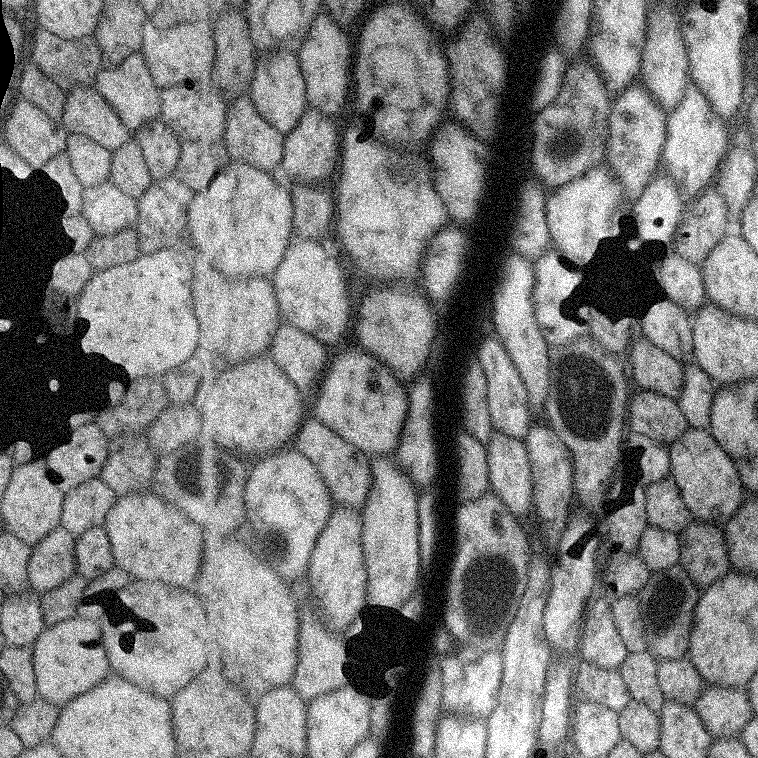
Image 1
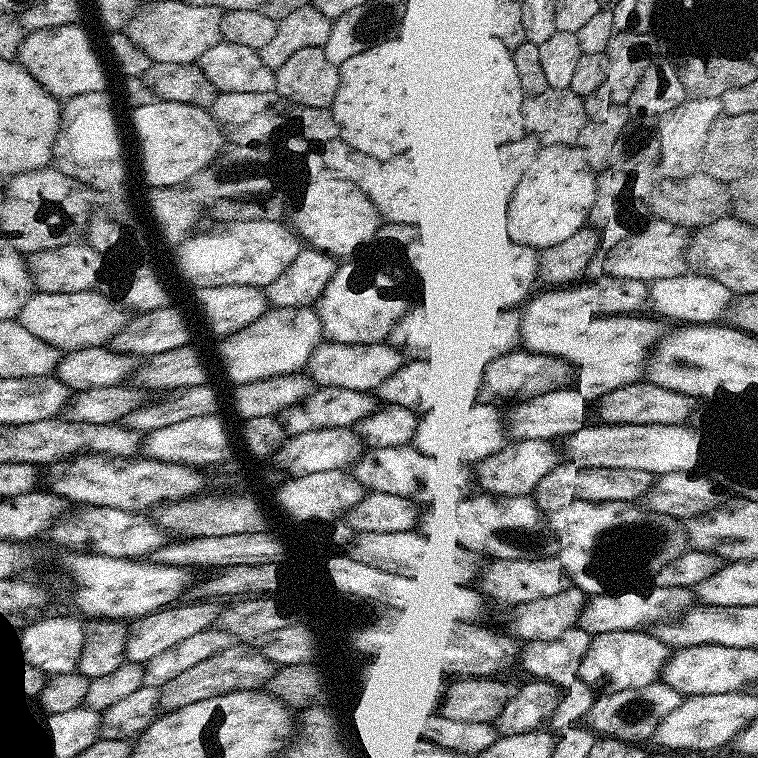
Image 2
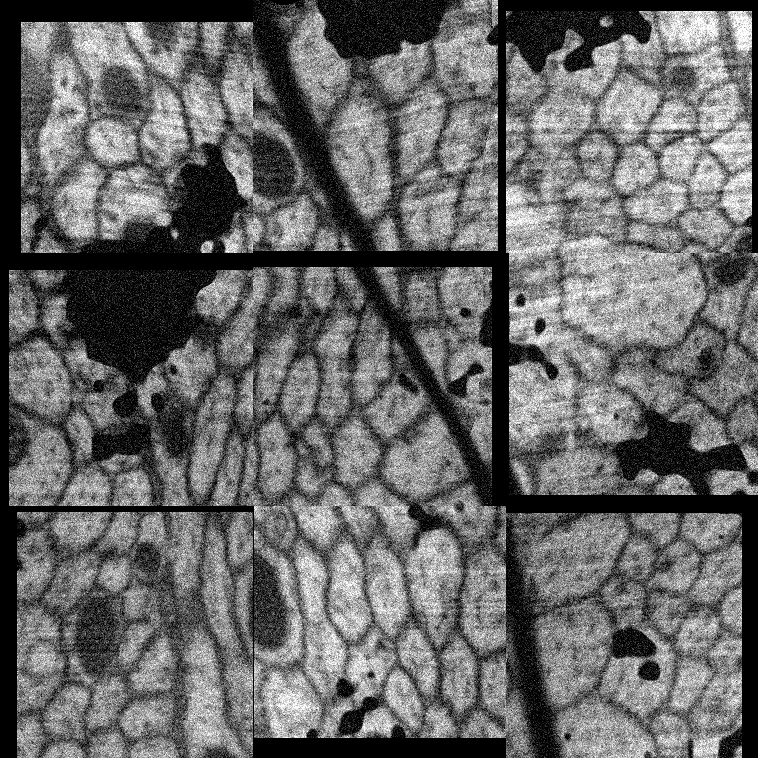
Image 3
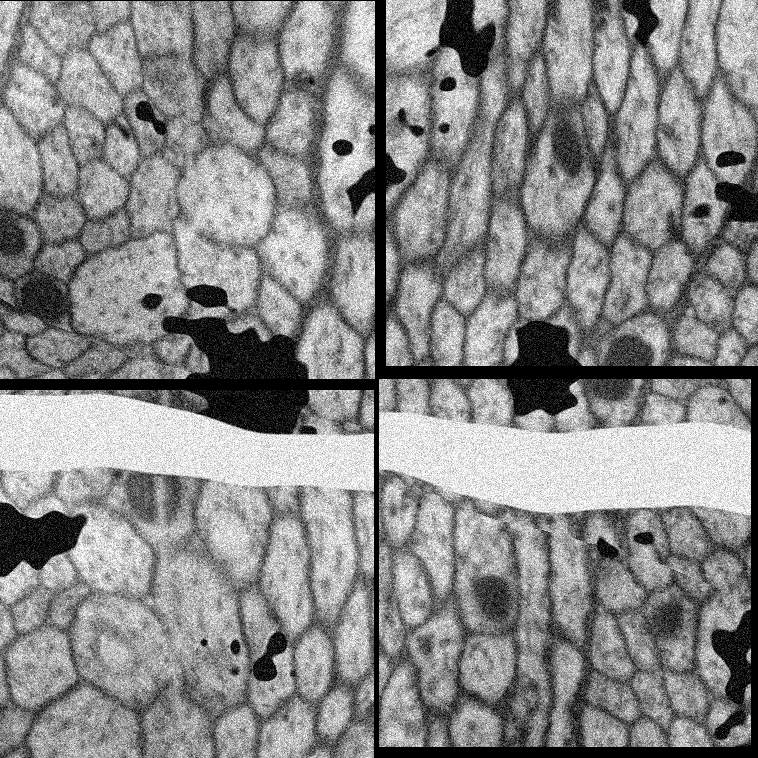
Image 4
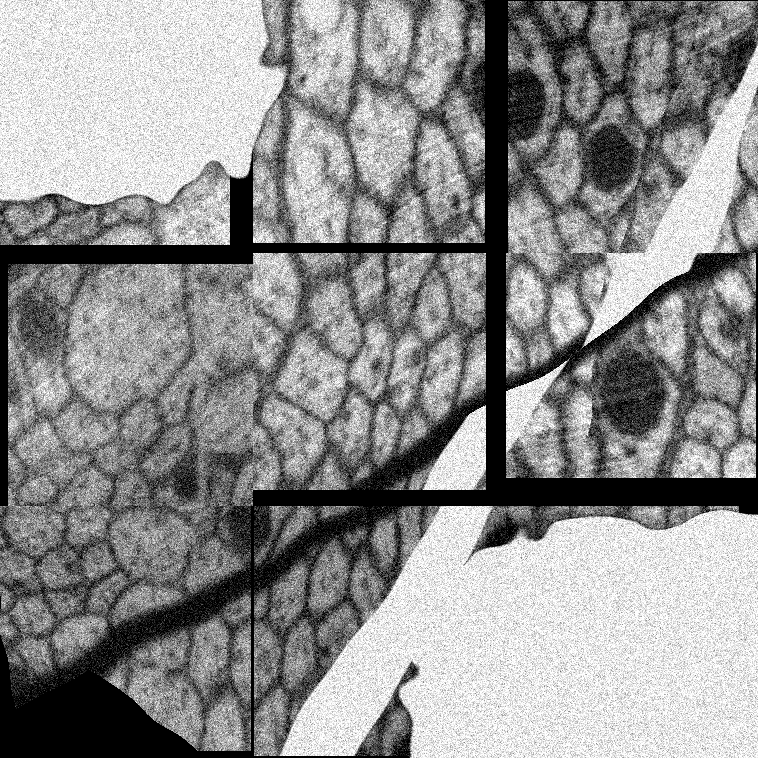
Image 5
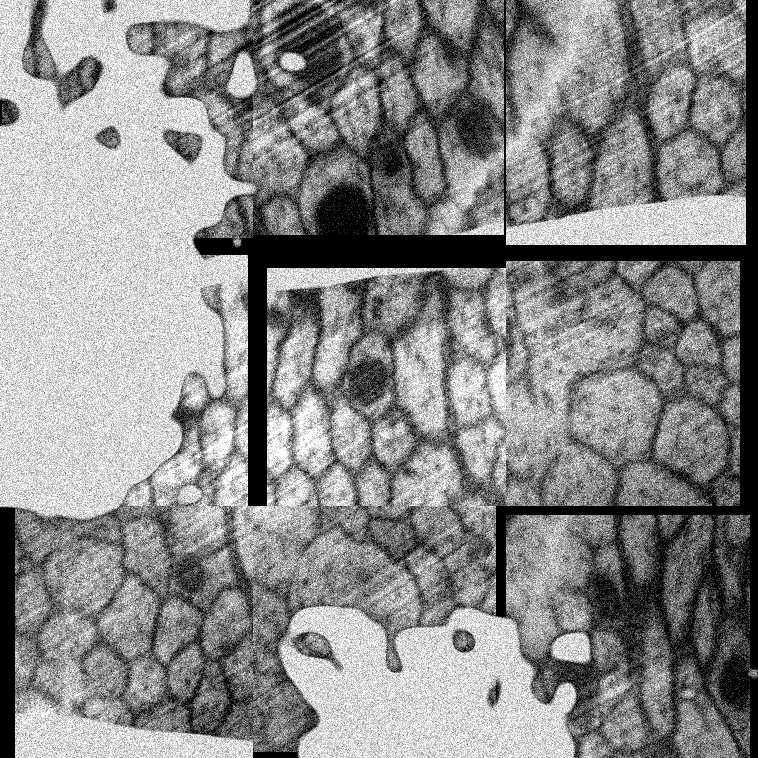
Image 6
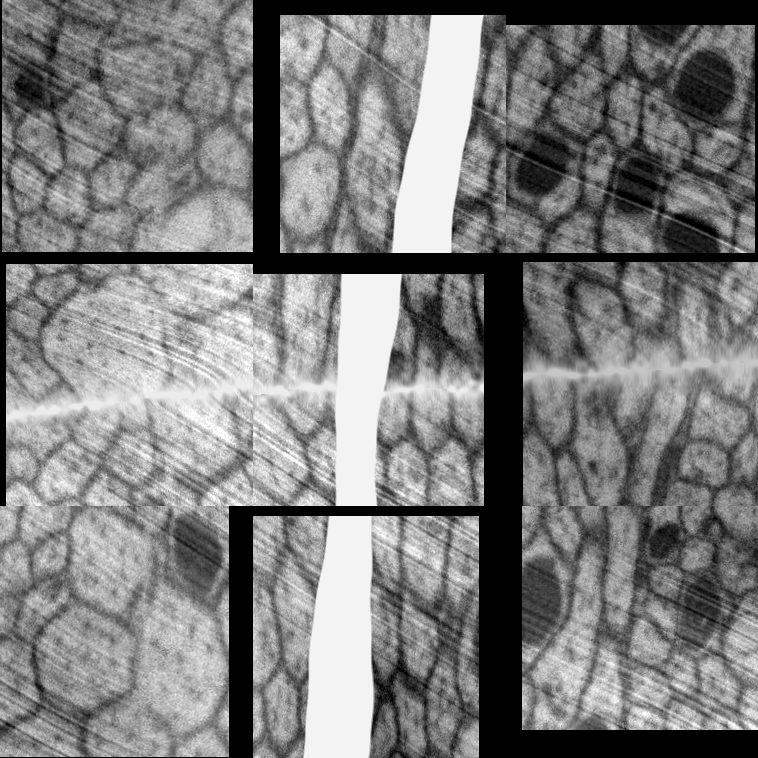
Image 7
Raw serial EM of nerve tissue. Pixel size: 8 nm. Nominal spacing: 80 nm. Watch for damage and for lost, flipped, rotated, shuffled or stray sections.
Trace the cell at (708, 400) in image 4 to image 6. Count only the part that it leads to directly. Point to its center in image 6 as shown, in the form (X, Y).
(522, 568)

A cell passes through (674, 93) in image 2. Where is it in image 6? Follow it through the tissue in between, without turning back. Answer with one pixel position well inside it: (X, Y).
(129, 625)

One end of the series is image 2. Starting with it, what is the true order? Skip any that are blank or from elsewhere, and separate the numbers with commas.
2, 4, 1, 5, 3, 7, 6

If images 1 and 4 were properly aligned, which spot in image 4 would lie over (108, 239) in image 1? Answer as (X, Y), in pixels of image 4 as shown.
(101, 227)

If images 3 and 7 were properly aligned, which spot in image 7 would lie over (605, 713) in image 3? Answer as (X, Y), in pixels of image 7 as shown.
(29, 716)

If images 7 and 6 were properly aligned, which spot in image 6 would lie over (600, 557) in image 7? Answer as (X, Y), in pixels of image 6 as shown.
(672, 618)

